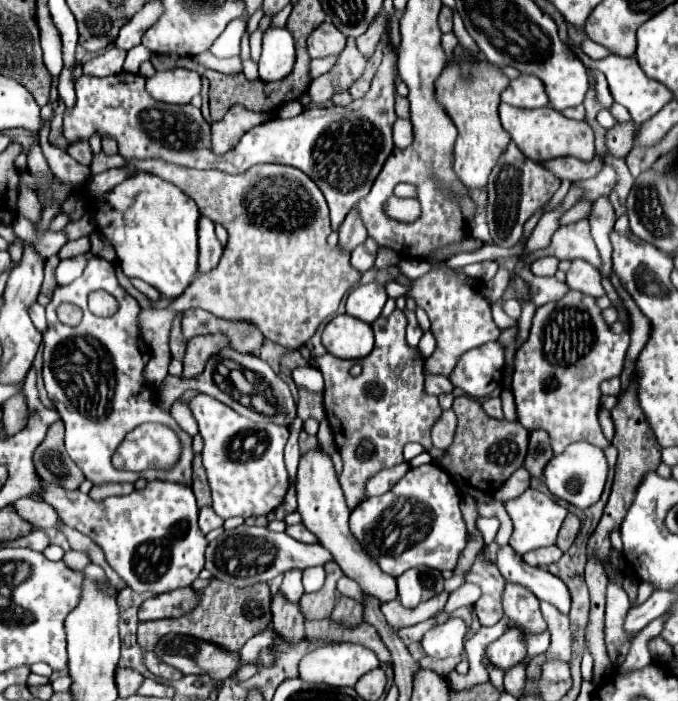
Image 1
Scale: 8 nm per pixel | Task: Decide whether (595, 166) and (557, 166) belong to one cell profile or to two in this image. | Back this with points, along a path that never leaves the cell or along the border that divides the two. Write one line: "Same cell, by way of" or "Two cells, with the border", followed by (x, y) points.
Same cell, by way of (577, 173)

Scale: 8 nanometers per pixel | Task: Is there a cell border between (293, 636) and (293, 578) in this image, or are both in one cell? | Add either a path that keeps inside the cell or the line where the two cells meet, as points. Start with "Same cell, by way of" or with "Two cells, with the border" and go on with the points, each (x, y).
Two cells, with the border (279, 593), (288, 602), (299, 603)

